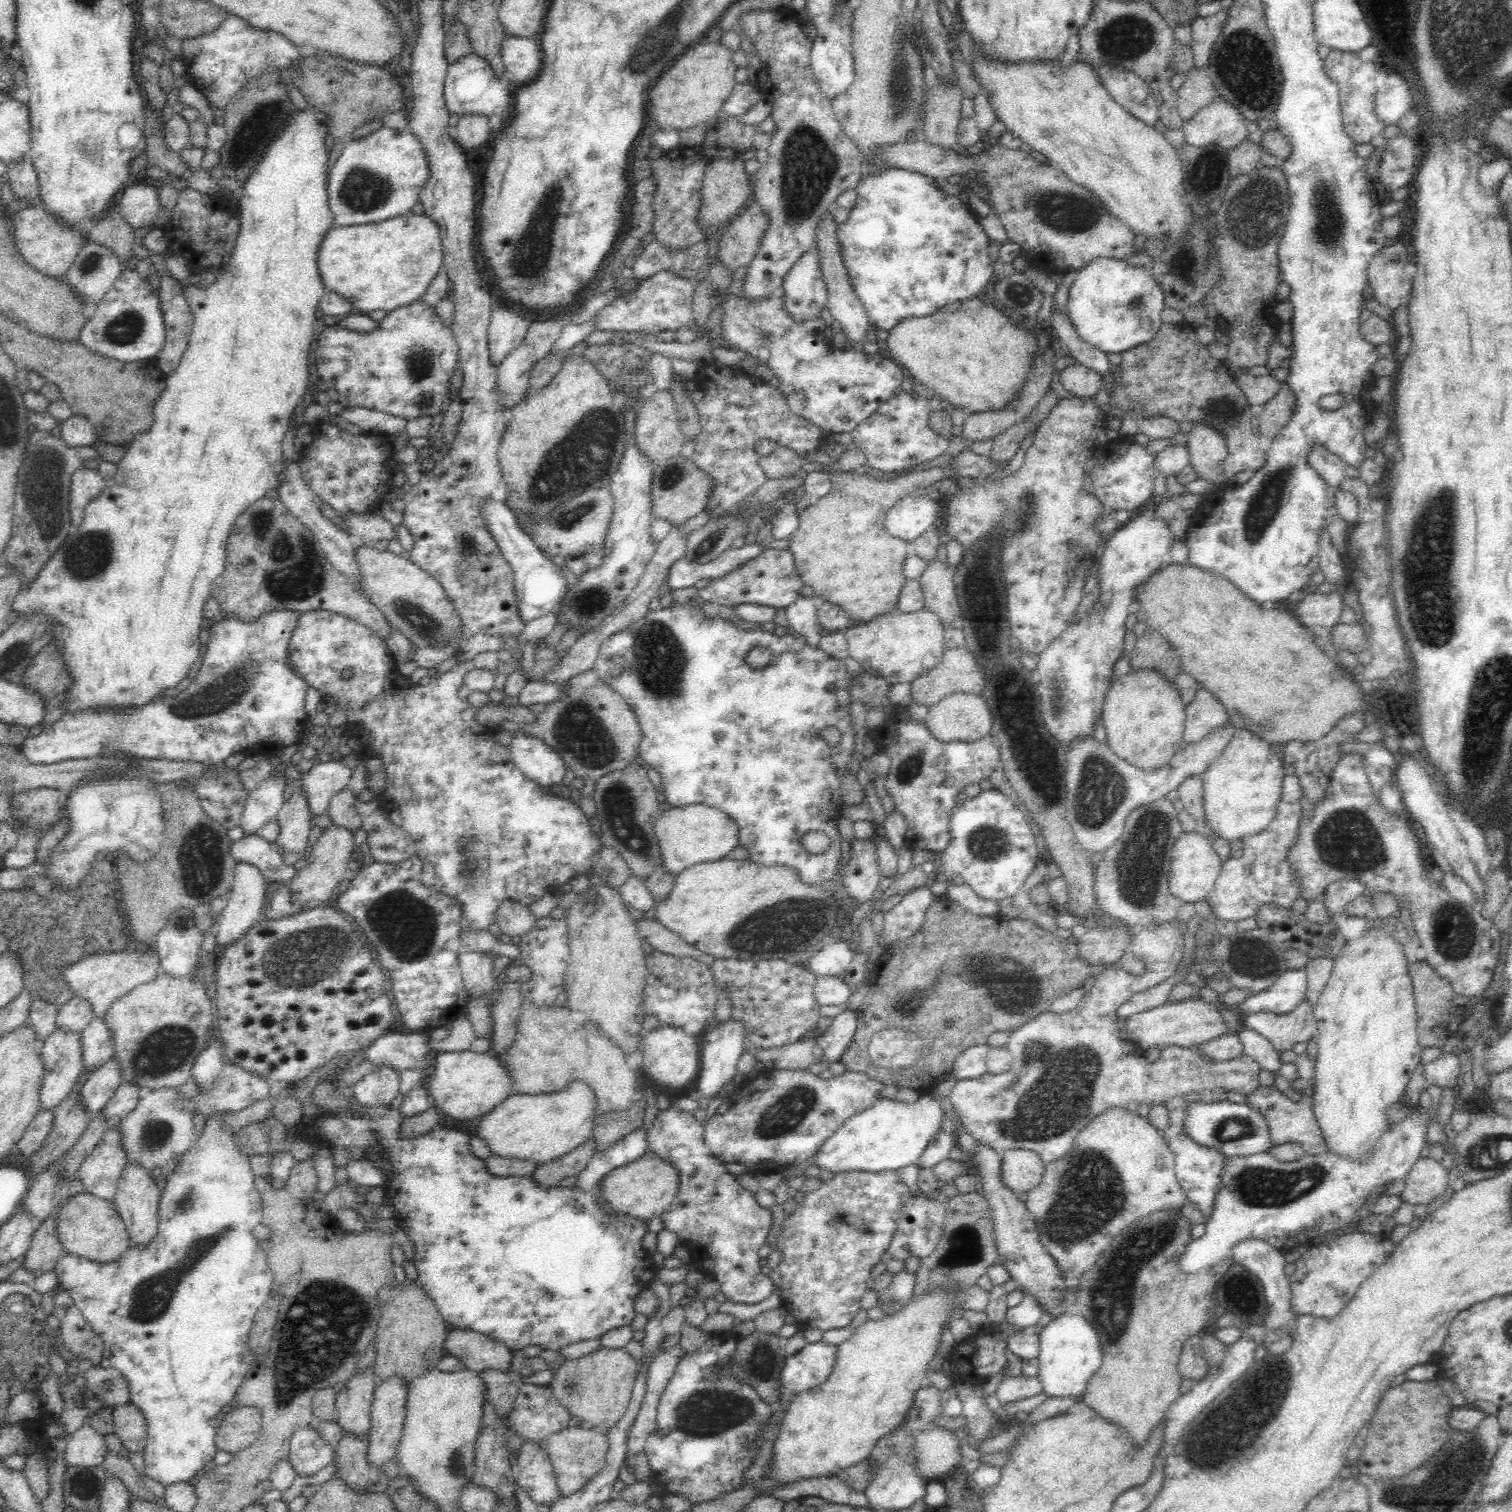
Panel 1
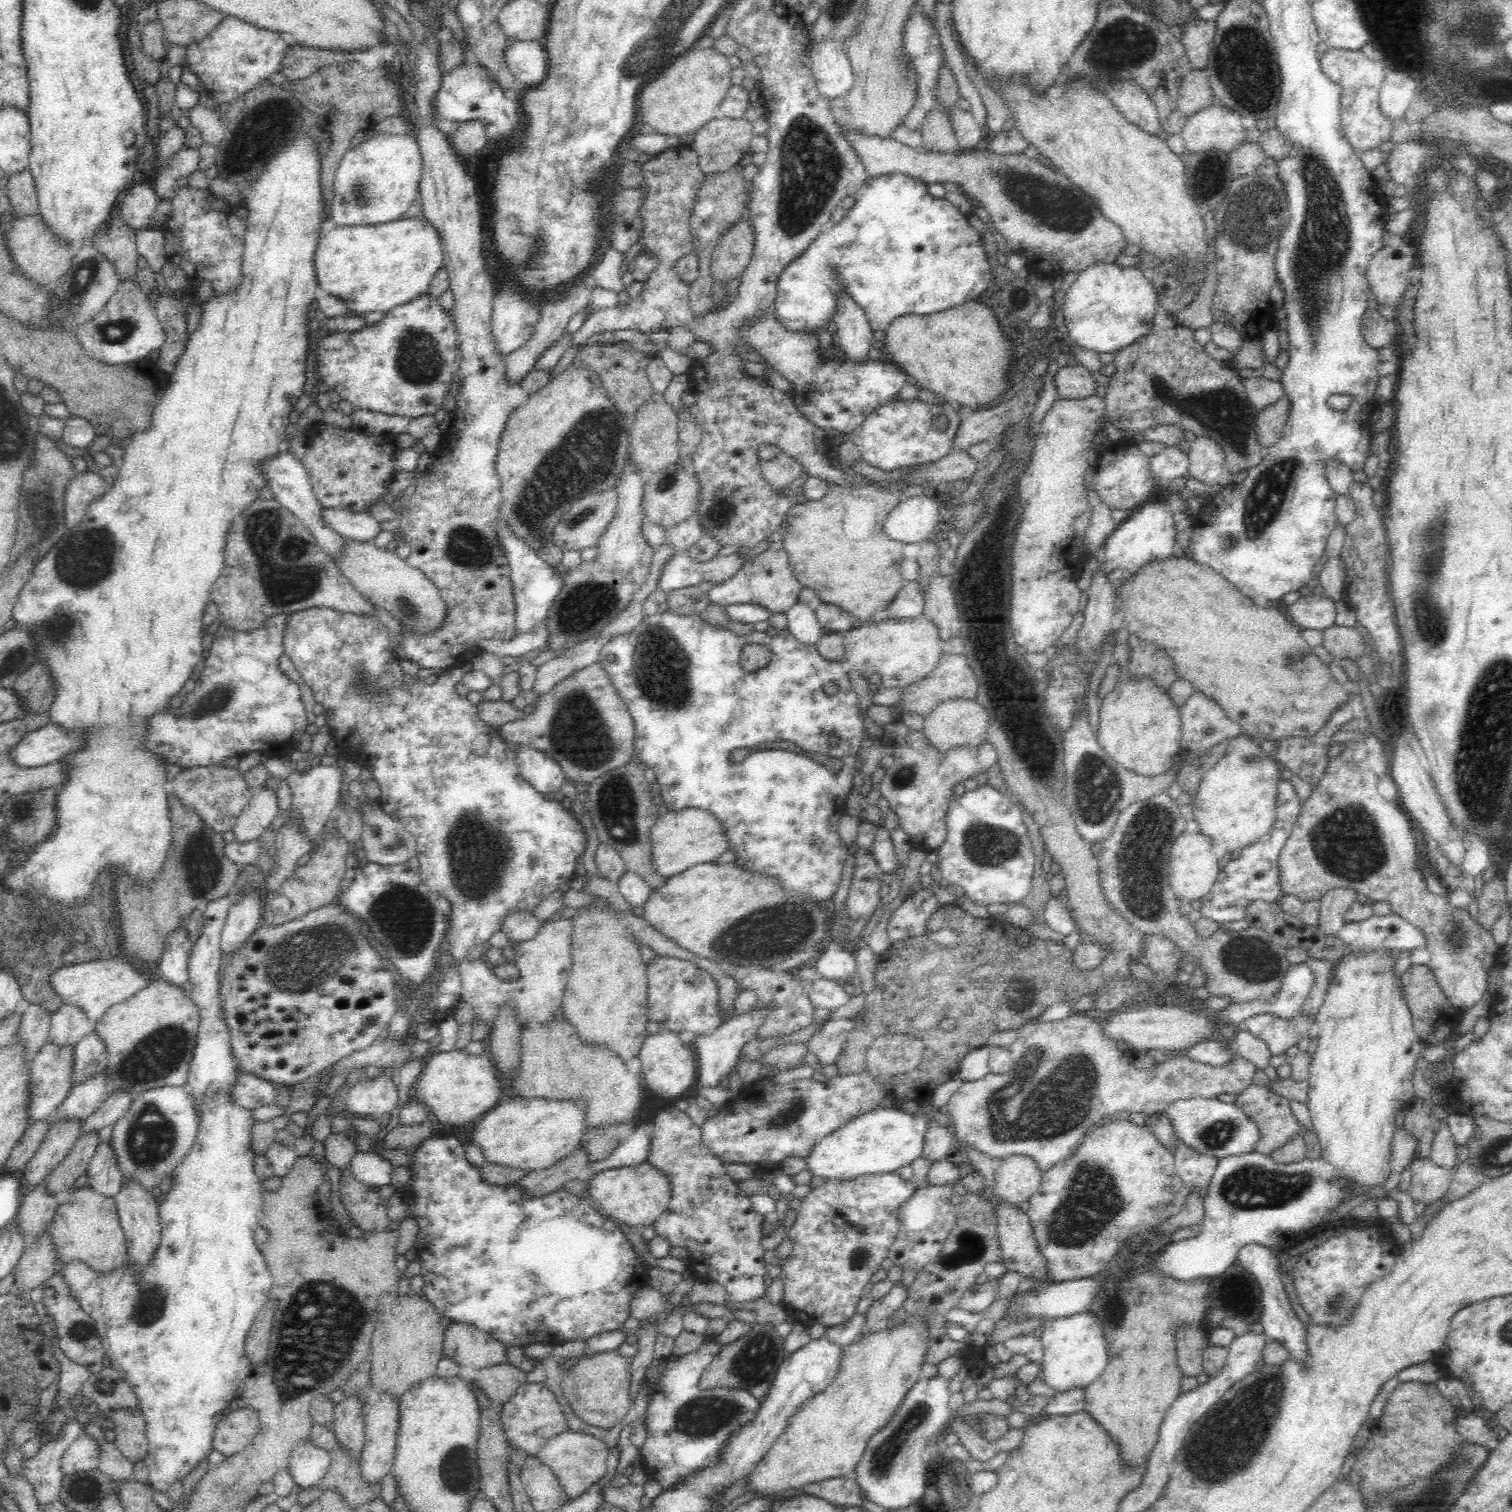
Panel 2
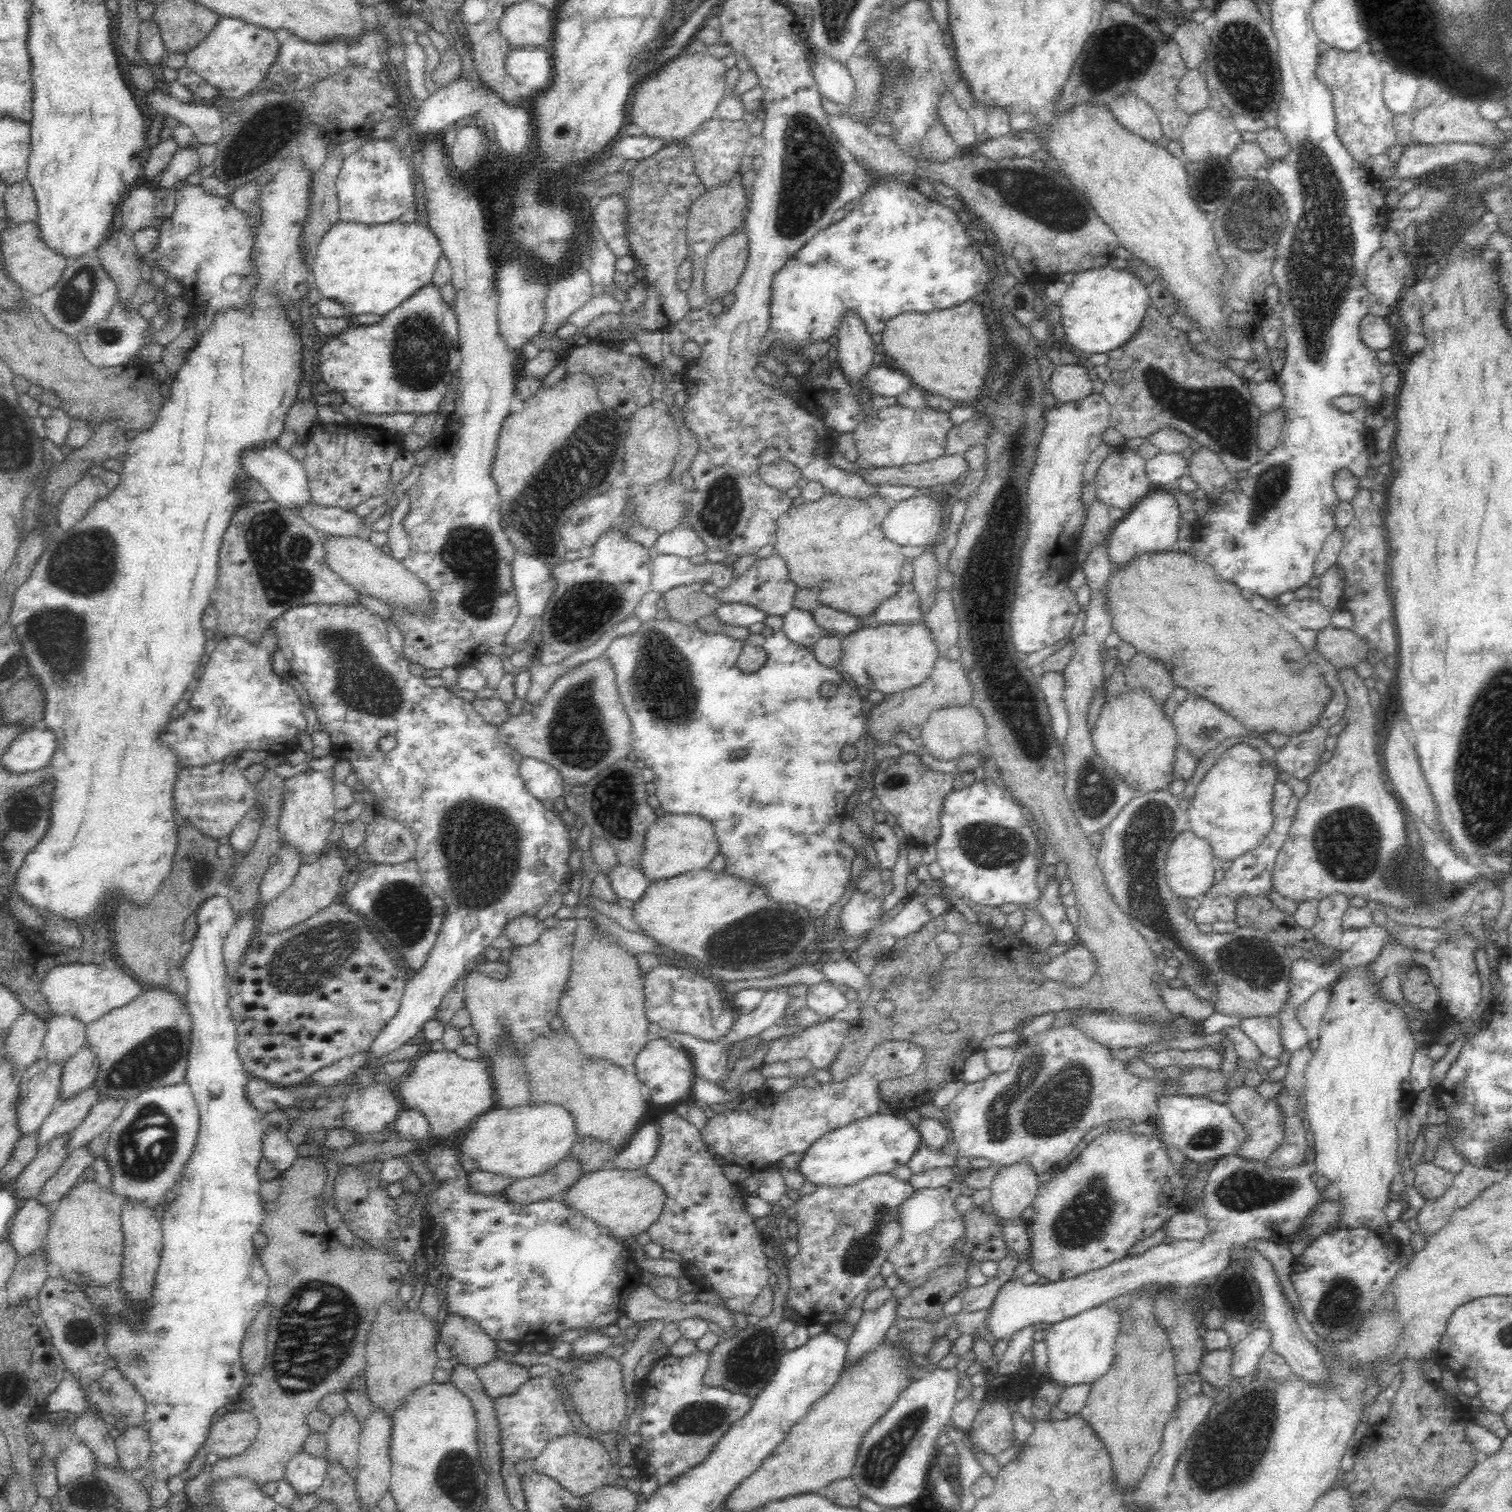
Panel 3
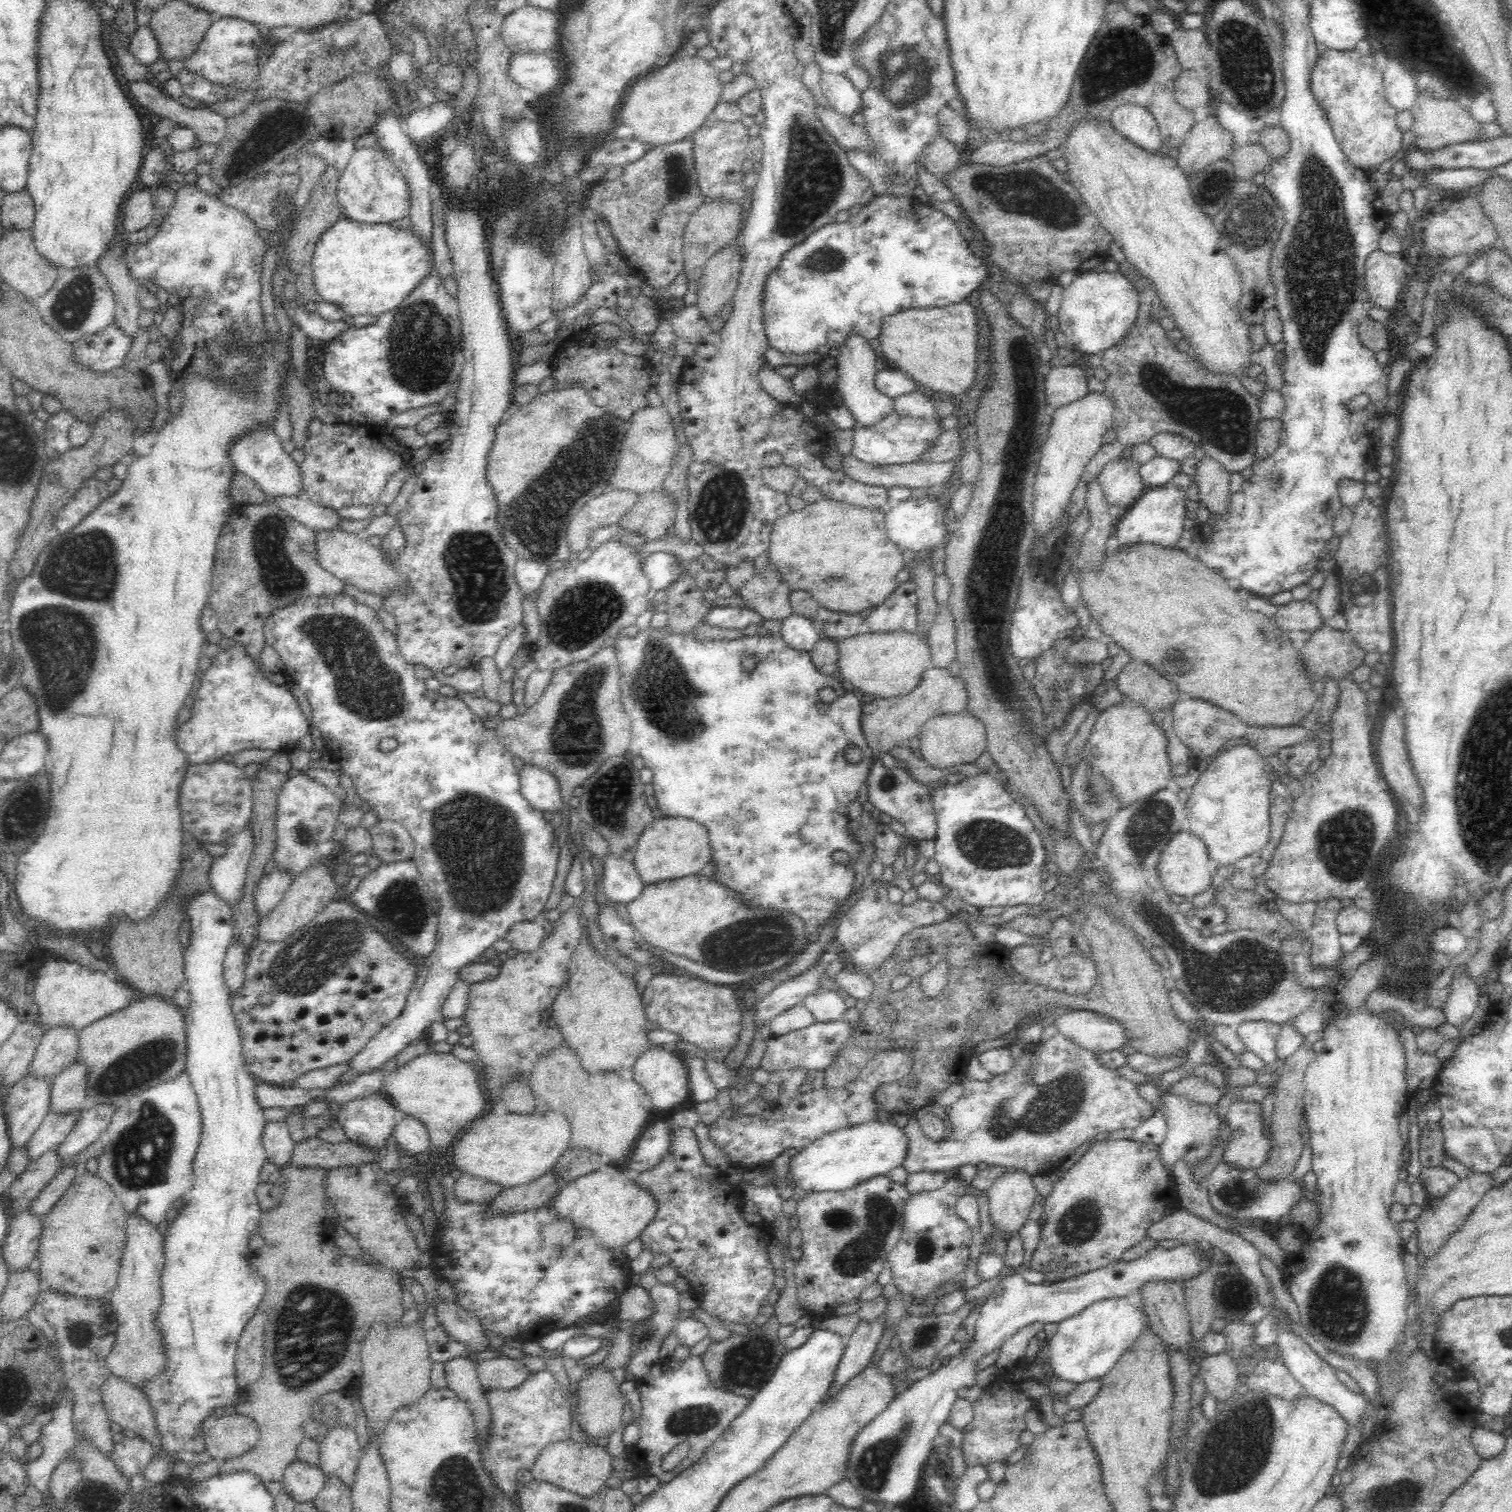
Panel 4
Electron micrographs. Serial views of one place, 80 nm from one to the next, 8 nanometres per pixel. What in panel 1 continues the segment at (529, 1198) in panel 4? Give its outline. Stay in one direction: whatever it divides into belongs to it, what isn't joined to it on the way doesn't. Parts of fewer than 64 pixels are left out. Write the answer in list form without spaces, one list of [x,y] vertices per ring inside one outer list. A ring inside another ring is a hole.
[[[589,1137],[568,1154],[559,1156],[549,1163],[538,1165],[529,1176],[540,1187],[553,1187],[569,1176],[578,1176],[589,1164],[595,1153],[594,1139]]]

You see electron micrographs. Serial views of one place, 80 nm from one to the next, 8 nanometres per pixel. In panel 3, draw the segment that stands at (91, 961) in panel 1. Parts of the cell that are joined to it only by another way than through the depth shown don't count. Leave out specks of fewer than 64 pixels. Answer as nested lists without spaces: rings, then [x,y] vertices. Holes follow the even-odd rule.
[[[98,962],[73,963],[53,967],[39,987],[39,994],[46,1000],[50,1019],[62,1015],[77,1018],[84,1025],[94,1023],[113,1008],[130,1004],[146,990],[138,980],[116,962],[107,965]]]

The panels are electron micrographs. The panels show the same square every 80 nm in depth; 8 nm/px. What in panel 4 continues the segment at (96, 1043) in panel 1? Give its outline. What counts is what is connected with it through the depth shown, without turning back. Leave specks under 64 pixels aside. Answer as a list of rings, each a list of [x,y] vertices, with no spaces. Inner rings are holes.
[[[72,1063],[52,1079],[50,1112],[60,1115],[84,1110],[86,1099],[86,1065]]]

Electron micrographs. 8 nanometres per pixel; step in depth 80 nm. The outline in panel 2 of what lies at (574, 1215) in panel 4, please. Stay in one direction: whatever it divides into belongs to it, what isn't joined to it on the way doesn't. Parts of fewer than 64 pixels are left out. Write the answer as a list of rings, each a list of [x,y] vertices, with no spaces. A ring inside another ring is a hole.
[[[646,1163],[632,1165],[629,1167],[612,1168],[596,1172],[585,1178],[586,1196],[582,1199],[588,1199],[592,1203],[592,1207],[602,1215],[608,1217],[610,1221],[614,1221],[616,1226],[622,1227],[623,1224],[629,1227],[648,1226],[666,1210],[666,1206],[670,1202],[670,1181],[664,1173],[660,1173],[658,1169],[654,1169],[652,1165]]]

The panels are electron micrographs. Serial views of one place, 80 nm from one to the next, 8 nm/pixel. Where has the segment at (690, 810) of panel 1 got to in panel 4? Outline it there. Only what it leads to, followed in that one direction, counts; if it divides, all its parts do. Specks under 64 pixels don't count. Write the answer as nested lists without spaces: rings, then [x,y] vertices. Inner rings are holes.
[[[654,819],[639,836],[632,862],[645,885],[696,875],[710,861],[710,841],[706,827],[692,819]]]

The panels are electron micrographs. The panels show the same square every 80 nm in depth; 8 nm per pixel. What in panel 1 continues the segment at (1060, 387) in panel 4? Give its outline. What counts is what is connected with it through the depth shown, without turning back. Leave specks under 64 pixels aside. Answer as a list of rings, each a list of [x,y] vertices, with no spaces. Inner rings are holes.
[[[1077,363],[1062,369],[1059,372],[1059,380],[1072,396],[1080,398],[1094,397],[1102,384],[1099,373]]]

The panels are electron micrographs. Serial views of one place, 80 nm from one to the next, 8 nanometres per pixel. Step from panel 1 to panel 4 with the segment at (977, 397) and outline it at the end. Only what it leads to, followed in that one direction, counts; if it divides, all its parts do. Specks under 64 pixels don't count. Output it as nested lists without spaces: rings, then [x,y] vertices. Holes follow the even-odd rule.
[[[967,301],[952,302],[948,306],[908,308],[884,316],[880,320],[878,340],[886,360],[894,362],[900,370],[911,376],[925,391],[935,391],[946,398],[955,397],[972,386],[976,376],[976,310]]]

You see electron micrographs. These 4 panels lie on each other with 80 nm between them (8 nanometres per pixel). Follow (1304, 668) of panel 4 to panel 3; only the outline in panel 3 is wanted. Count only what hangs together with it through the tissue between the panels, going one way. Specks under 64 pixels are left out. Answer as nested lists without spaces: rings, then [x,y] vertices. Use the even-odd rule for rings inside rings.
[[[1332,625],[1316,632],[1312,649],[1316,649],[1336,670],[1366,661],[1370,651],[1369,646],[1350,629],[1338,630]]]

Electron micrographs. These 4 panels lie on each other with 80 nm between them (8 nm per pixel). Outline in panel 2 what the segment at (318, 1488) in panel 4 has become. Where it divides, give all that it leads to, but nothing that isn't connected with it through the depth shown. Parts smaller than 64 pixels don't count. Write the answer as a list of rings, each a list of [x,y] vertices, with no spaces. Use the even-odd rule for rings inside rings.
[[[306,1439],[296,1444],[290,1456],[287,1472],[301,1490],[317,1488],[328,1473],[331,1452],[323,1450]]]

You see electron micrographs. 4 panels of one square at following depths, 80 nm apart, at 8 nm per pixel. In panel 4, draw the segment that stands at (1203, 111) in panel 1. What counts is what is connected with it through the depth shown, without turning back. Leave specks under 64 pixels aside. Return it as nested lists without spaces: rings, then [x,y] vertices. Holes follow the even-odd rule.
[[[1210,115],[1203,122],[1196,121],[1189,131],[1176,158],[1184,175],[1194,176],[1217,160],[1230,159],[1236,147],[1236,143],[1232,143],[1235,138],[1222,128],[1216,117]]]

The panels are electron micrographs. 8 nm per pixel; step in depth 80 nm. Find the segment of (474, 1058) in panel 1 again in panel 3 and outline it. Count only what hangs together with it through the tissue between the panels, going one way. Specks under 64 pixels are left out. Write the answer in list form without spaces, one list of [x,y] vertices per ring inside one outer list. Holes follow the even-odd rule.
[[[431,1051],[417,1060],[412,1060],[410,1068],[397,1080],[381,1069],[373,1074],[373,1077],[376,1083],[391,1083],[402,1109],[414,1110],[426,1117],[432,1143],[451,1141],[456,1130],[488,1113],[496,1103],[491,1063],[484,1057],[466,1060],[454,1051]]]

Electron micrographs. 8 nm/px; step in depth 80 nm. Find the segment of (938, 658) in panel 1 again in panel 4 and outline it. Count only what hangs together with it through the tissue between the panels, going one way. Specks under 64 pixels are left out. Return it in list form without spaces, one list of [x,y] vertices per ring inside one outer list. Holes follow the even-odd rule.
[[[861,632],[856,636],[837,641],[838,678],[858,695],[889,699],[912,692],[922,680],[922,673],[931,668],[930,647],[918,633]]]

